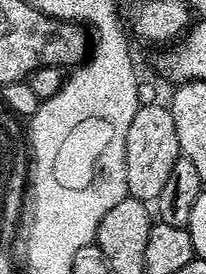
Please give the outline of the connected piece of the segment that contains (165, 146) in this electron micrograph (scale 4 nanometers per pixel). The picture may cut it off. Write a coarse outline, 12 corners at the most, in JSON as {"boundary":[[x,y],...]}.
{"boundary":[[141,104],[126,132],[128,195],[162,192],[180,156],[171,109]]}

